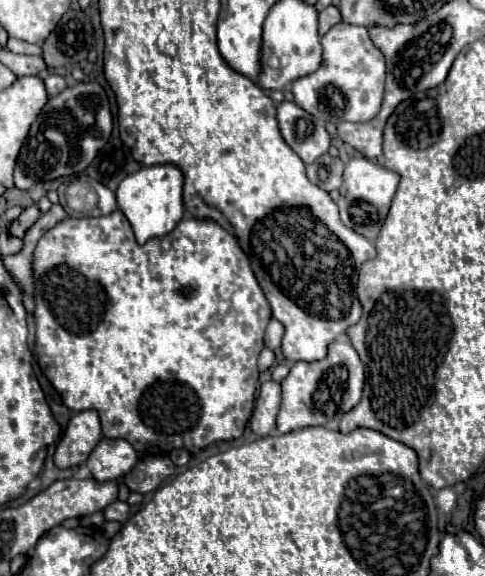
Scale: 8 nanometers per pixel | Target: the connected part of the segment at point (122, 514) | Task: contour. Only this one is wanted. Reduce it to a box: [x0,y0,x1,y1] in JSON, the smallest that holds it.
[104,502,130,524]

